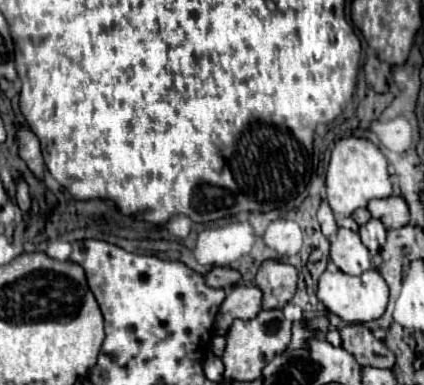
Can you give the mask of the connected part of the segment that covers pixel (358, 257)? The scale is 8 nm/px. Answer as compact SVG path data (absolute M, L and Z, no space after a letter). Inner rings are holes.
M339 229L331 239L331 261L349 275L361 275L371 269L371 255L351 229Z

